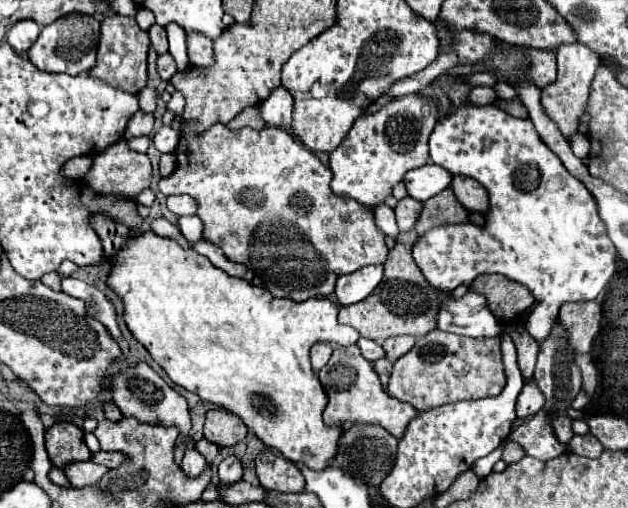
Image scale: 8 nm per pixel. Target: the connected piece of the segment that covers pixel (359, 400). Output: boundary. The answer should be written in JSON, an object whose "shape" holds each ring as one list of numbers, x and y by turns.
{"shape":[[357,345,347,347,347,349,335,349,329,363,319,371,319,381,329,397,329,403,323,411,325,425,341,425,345,421,363,423,363,425,379,425,399,439,403,437,407,423,411,423,411,419,419,415,415,407,411,407,409,403,397,401,395,397,383,391,381,381,373,369,373,363,361,357]]}

